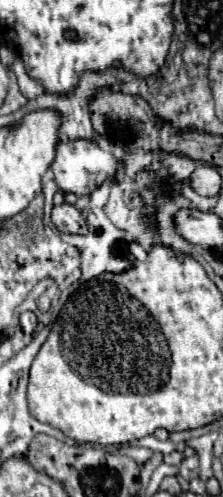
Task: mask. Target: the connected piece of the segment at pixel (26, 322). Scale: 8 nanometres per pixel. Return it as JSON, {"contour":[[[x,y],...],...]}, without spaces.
{"contour":[[[24,312],[24,314],[20,314],[20,326],[22,326],[24,334],[32,336],[38,326],[36,314],[34,314],[34,312]]]}

